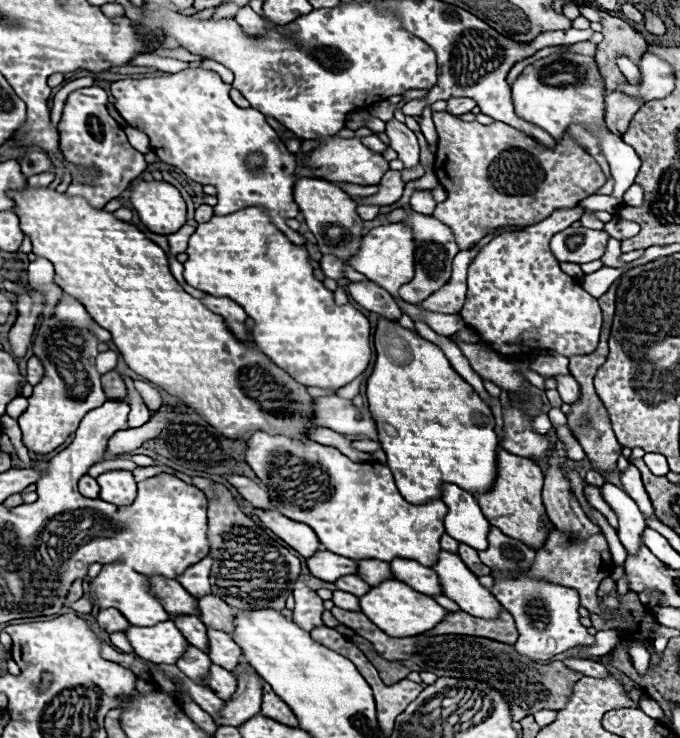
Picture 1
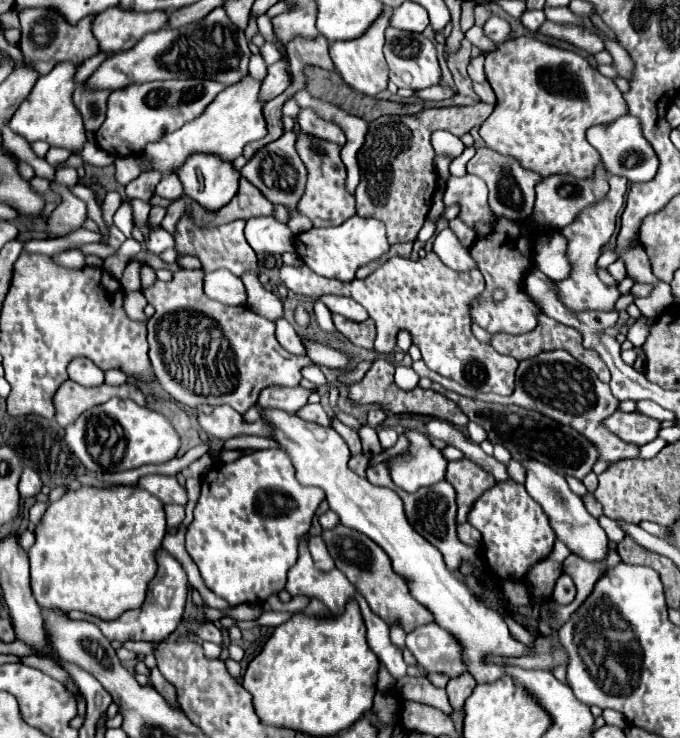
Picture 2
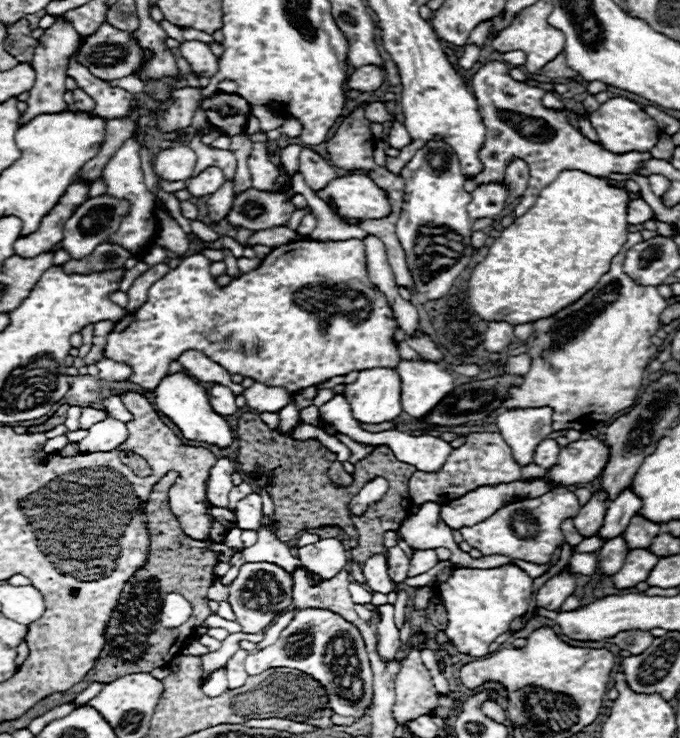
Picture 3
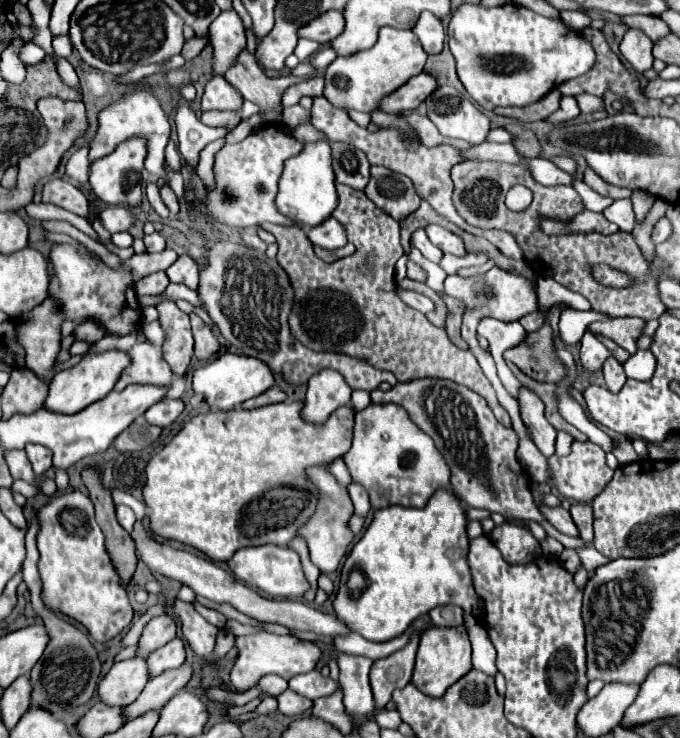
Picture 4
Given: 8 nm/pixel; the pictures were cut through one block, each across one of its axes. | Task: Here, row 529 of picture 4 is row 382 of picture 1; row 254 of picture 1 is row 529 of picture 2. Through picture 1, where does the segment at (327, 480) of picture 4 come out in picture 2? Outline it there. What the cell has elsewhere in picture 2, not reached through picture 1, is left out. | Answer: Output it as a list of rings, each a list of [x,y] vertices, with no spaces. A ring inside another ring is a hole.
[[[258,450],[258,452],[250,452],[242,458],[238,458],[236,462],[226,462],[226,464],[216,464],[208,470],[208,474],[202,478],[202,494],[196,502],[196,508],[194,508],[194,520],[192,524],[188,526],[188,532],[186,532],[186,550],[188,554],[192,556],[192,560],[196,562],[198,570],[200,570],[200,576],[206,584],[208,590],[212,590],[216,596],[220,598],[226,598],[230,604],[238,606],[238,604],[262,604],[268,596],[272,596],[274,592],[280,592],[286,584],[286,574],[288,570],[292,568],[292,564],[296,564],[298,560],[298,544],[300,544],[300,536],[306,534],[310,530],[310,524],[312,524],[312,518],[314,518],[314,512],[318,510],[320,502],[324,500],[324,490],[322,488],[312,488],[312,486],[302,486],[298,480],[296,480],[296,470],[290,462],[290,456],[282,450]]]

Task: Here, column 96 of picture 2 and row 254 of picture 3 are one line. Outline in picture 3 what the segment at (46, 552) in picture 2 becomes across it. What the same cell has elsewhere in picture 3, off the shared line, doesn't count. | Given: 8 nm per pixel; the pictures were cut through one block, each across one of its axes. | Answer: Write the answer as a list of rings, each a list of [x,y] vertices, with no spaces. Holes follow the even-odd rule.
[[[564,170],[550,186],[546,186],[536,204],[518,216],[502,236],[494,240],[488,256],[472,270],[468,280],[468,306],[474,316],[484,322],[508,322],[512,326],[532,324],[538,318],[548,318],[580,300],[596,286],[600,276],[608,272],[612,258],[626,242],[626,204],[628,194],[608,186],[604,178],[588,176],[580,170]]]

